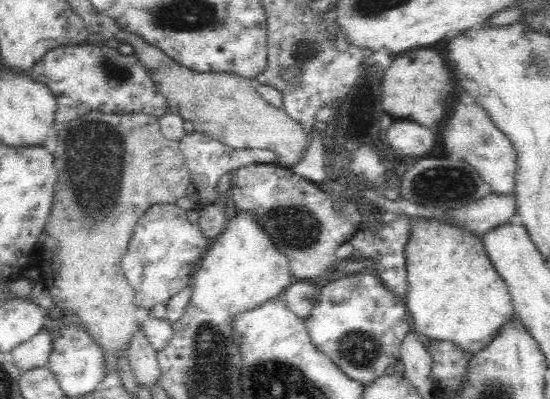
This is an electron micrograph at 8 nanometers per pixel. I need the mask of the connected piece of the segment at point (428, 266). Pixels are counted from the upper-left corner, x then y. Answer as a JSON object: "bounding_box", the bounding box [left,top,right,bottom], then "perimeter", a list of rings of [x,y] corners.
{"bounding_box":[403,217,515,354],"perimeter":[[[416,217],[411,221],[405,260],[407,291],[403,300],[412,331],[426,342],[452,341],[477,354],[515,313],[507,285],[488,258],[482,238],[470,230]]]}

